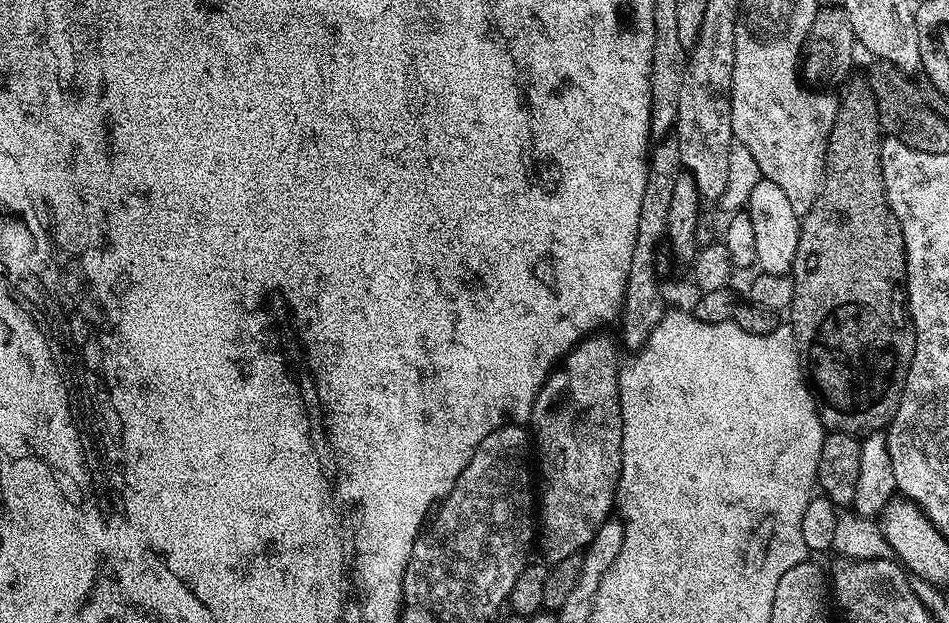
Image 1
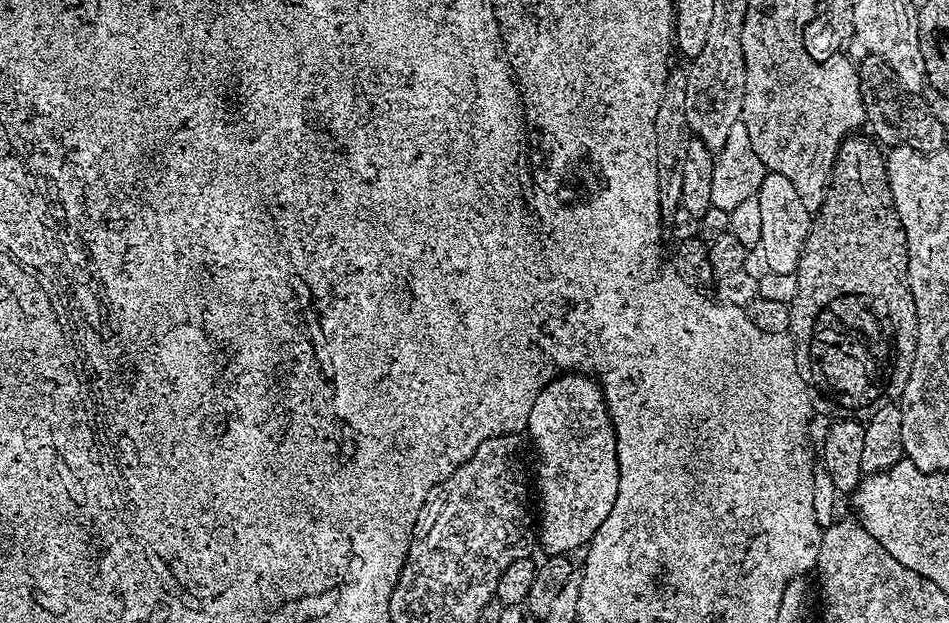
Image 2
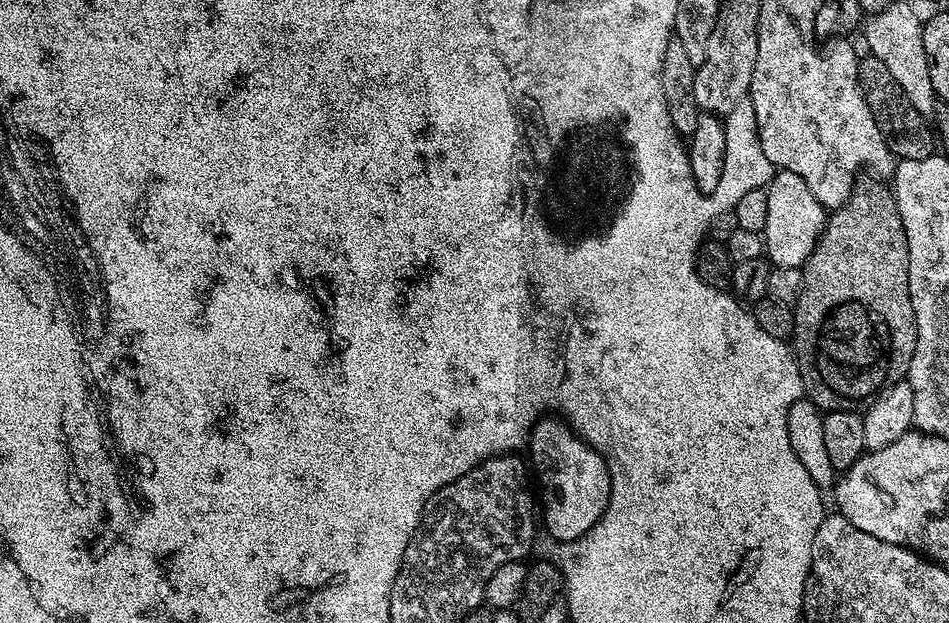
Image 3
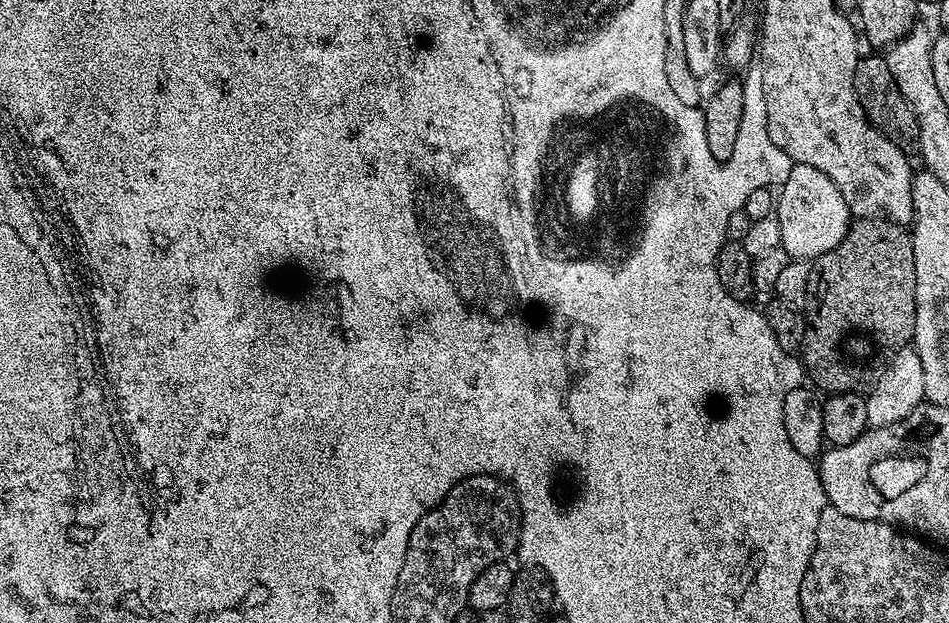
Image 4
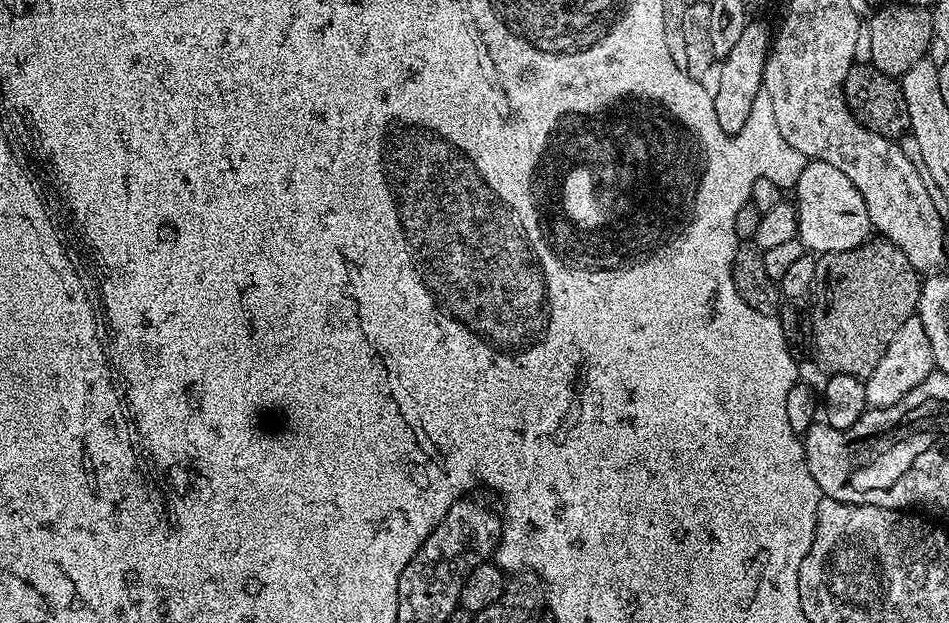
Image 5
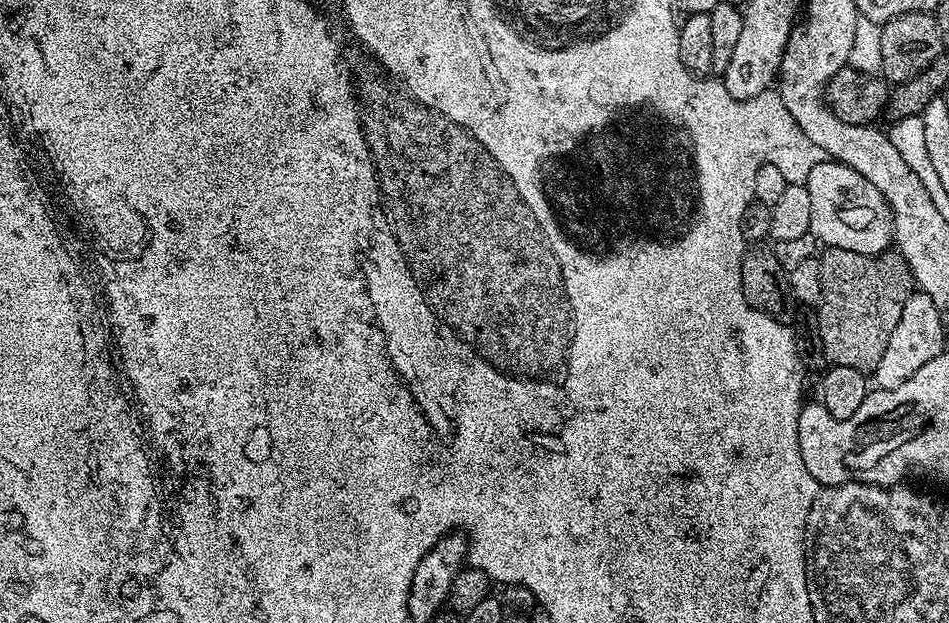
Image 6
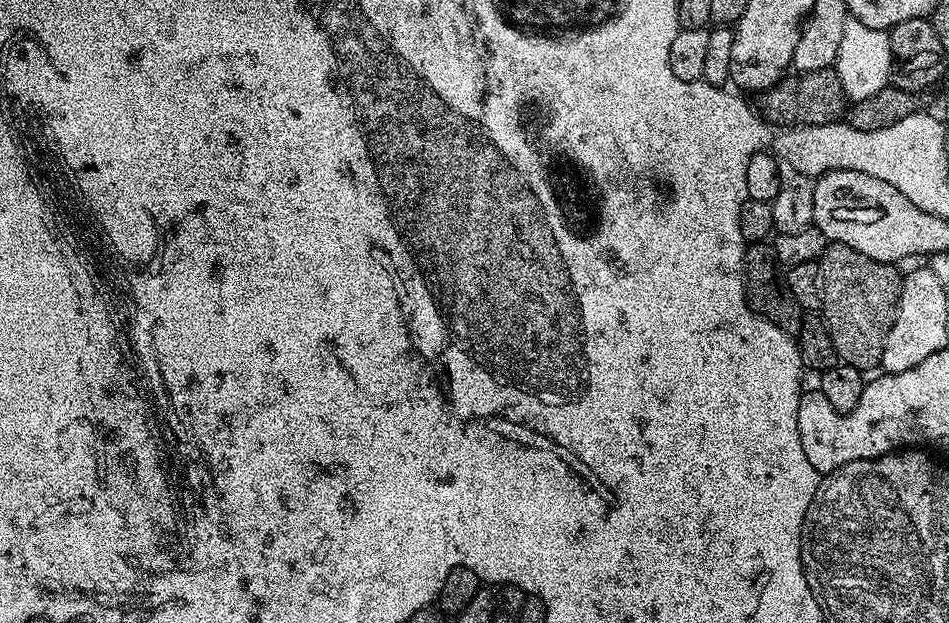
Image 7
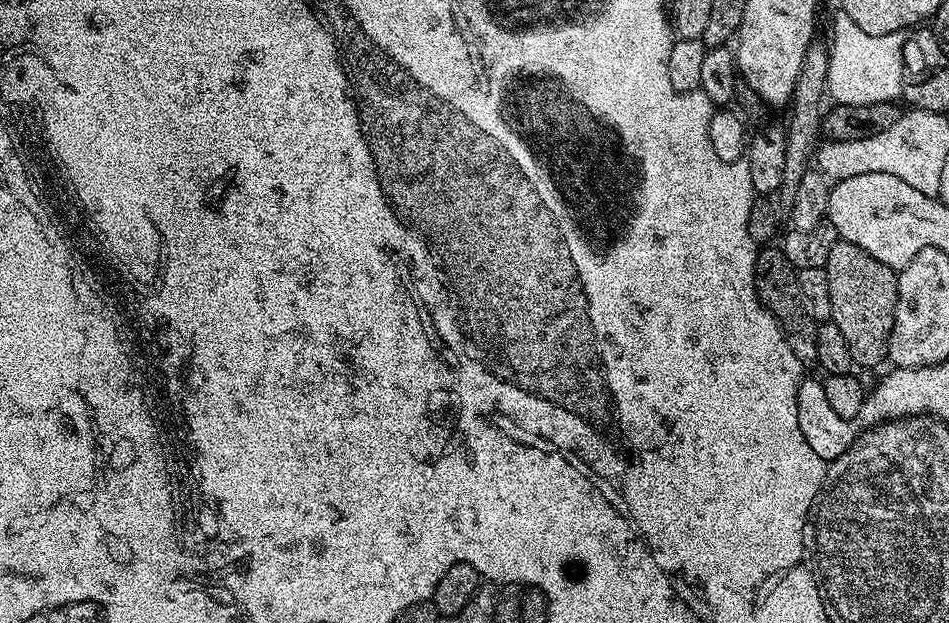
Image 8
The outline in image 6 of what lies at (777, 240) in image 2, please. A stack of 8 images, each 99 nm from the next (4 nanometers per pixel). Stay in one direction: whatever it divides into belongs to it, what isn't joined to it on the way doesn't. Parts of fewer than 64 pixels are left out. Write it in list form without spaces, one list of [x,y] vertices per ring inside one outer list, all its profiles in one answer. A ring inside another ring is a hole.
[[[825,158],[806,174],[806,187],[810,194],[811,233],[821,245],[854,250],[854,254],[889,251],[893,243],[892,211],[874,182],[866,182],[866,178],[850,166]]]

